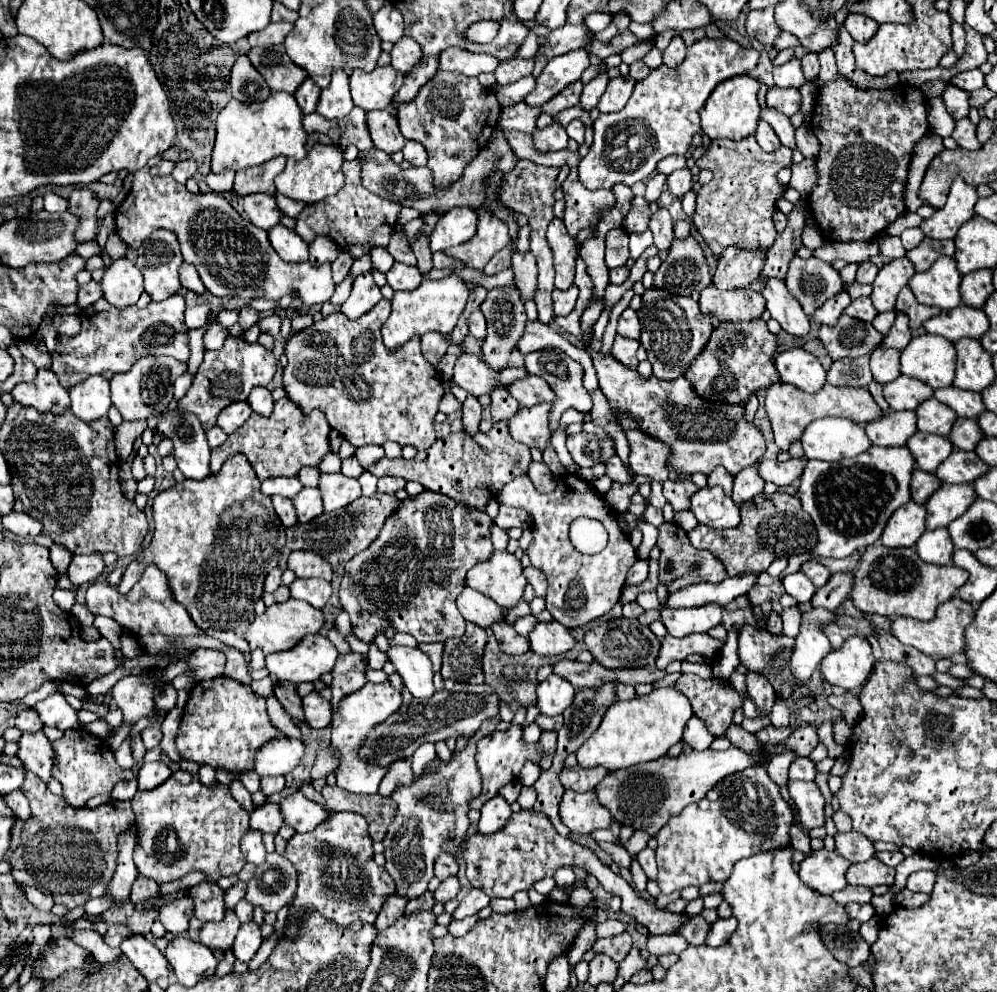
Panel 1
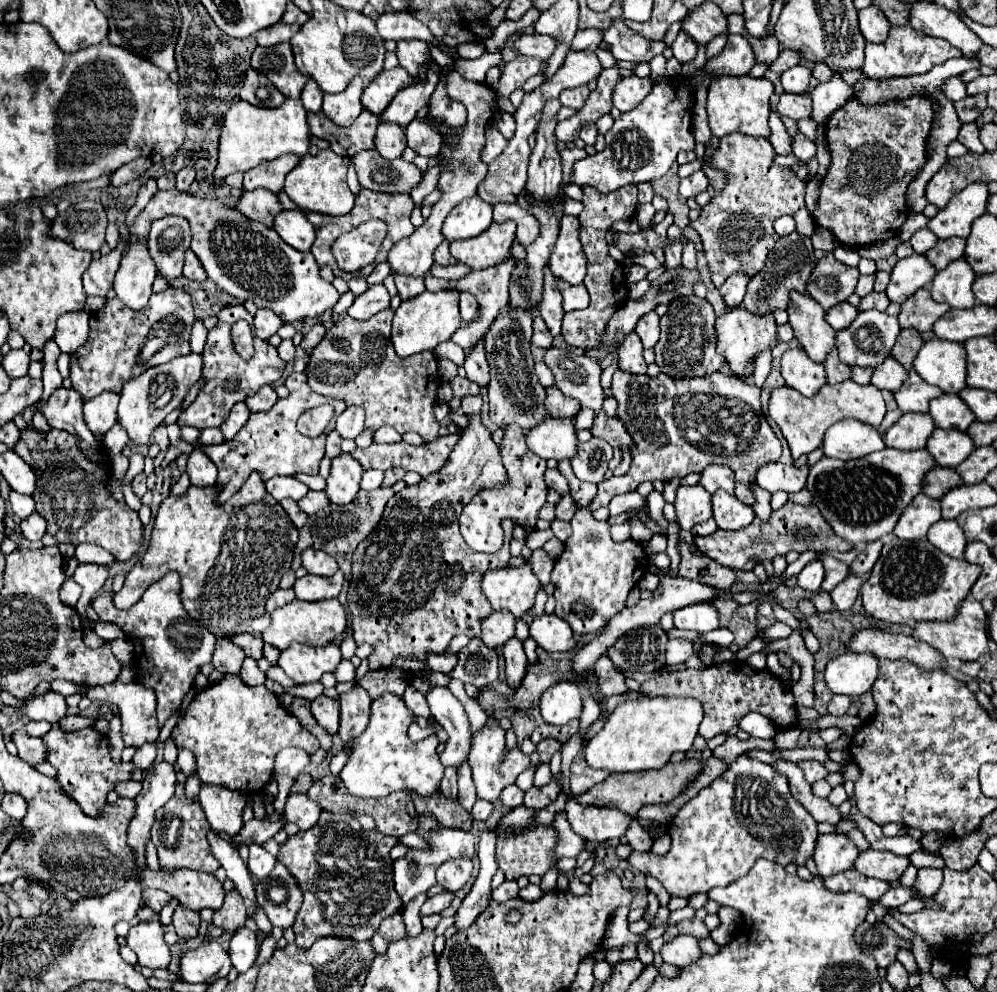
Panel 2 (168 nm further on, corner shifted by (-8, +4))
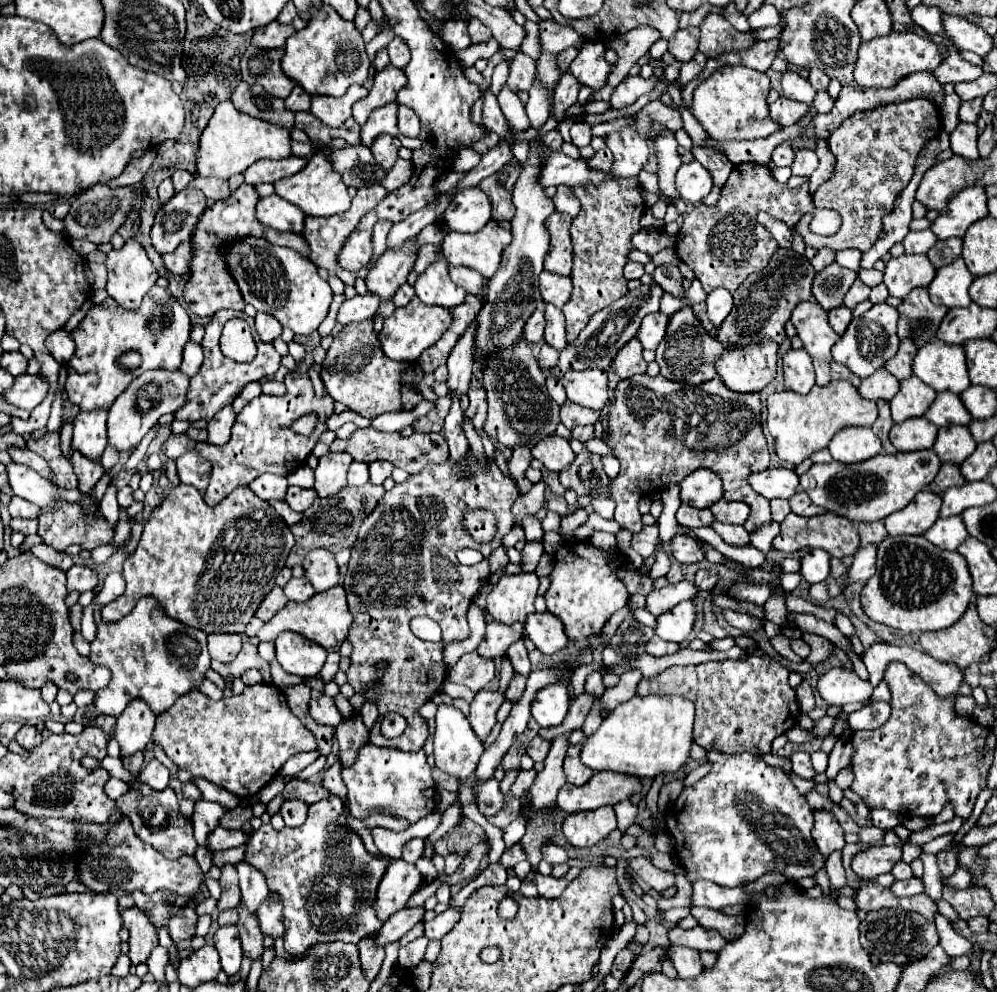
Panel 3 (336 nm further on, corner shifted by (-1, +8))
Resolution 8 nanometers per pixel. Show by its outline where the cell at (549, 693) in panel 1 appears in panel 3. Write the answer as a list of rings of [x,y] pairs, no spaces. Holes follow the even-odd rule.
[[[549,684],[535,694],[531,702],[531,716],[541,728],[559,726],[569,710],[569,688],[565,684]]]

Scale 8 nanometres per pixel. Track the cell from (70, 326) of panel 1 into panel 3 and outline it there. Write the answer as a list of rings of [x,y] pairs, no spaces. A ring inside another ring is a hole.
[[[57,330],[49,336],[49,340],[45,340],[45,346],[47,350],[51,352],[51,356],[63,366],[71,360],[71,356],[75,354],[75,344],[73,344],[73,338],[69,332],[65,330]]]

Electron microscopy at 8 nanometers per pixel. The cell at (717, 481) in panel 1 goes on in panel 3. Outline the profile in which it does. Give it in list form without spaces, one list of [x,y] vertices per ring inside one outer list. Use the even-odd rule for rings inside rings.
[[[699,468],[681,482],[681,502],[697,510],[711,508],[721,500],[721,478],[715,472]]]

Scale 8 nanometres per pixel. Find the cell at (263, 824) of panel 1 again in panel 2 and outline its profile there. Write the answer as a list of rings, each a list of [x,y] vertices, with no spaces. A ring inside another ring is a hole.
[[[252,818],[250,822],[246,822],[240,830],[240,834],[234,838],[234,844],[238,846],[240,842],[244,844],[264,844],[268,838],[272,838],[276,832],[280,832],[284,828],[284,824],[280,820],[258,820],[258,818]]]

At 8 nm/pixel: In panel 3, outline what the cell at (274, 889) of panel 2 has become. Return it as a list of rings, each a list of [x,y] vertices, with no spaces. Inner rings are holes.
[[[269,896],[261,908],[259,908],[259,928],[263,932],[263,936],[271,936],[271,938],[279,938],[285,932],[283,926],[283,916],[281,916],[281,902],[277,900],[277,896]]]

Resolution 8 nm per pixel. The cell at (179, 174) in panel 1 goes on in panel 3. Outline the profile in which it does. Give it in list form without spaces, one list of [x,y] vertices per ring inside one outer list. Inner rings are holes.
[[[175,170],[173,176],[171,176],[171,180],[175,184],[175,190],[181,192],[181,190],[185,190],[189,186],[189,182],[193,180],[193,174],[187,172],[187,170]]]

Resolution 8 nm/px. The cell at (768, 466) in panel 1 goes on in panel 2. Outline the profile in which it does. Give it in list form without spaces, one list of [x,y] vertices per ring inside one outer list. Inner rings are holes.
[[[768,462],[760,466],[756,474],[756,482],[768,490],[768,492],[778,492],[784,490],[788,494],[798,492],[804,488],[808,476],[808,466],[794,466],[794,464],[782,464],[782,462]]]

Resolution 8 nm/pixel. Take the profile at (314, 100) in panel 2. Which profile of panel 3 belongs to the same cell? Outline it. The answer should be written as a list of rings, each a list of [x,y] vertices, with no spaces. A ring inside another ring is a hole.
[[[295,86],[293,92],[289,94],[289,98],[285,100],[285,106],[291,112],[307,112],[309,106],[311,106],[311,96],[307,96],[305,90],[301,90],[299,86]]]

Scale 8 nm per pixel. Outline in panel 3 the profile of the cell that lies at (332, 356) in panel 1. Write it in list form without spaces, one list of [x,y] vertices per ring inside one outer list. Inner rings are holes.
[[[363,320],[345,326],[339,336],[335,336],[323,362],[321,380],[333,400],[343,402],[349,410],[365,418],[375,418],[385,412],[401,412],[401,372],[407,366],[409,364],[395,362],[381,352],[379,338],[373,332],[373,320]]]

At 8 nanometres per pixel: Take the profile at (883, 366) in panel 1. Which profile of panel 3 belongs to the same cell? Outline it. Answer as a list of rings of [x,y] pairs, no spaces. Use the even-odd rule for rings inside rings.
[[[879,368],[877,372],[873,372],[873,376],[861,380],[861,386],[857,390],[865,400],[889,402],[899,392],[899,380],[891,376],[885,368]]]

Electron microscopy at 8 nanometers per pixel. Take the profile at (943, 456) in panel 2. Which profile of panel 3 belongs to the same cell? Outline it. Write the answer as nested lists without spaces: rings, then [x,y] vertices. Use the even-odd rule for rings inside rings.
[[[967,426],[941,428],[939,436],[937,436],[937,442],[933,446],[935,454],[943,462],[951,462],[951,464],[961,464],[967,456],[973,454],[975,448],[977,448],[977,442],[969,434]]]

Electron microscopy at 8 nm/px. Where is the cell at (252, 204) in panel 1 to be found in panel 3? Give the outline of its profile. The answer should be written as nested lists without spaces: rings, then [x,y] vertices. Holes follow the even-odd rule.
[[[243,184],[235,192],[231,192],[229,198],[211,202],[207,210],[203,212],[199,224],[195,226],[195,232],[191,236],[193,242],[193,258],[189,262],[189,278],[183,288],[183,300],[187,302],[189,310],[201,318],[211,318],[215,312],[223,308],[233,308],[233,310],[243,310],[245,300],[241,296],[241,290],[237,282],[233,280],[227,260],[225,260],[225,248],[233,246],[235,242],[243,238],[265,238],[269,244],[285,246],[301,256],[309,258],[309,246],[301,234],[291,234],[291,232],[277,232],[273,228],[265,228],[263,224],[257,222],[255,218],[255,204],[259,200],[259,194],[255,192],[253,186]]]

